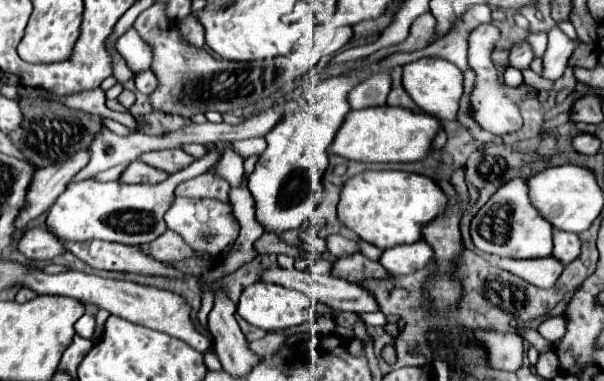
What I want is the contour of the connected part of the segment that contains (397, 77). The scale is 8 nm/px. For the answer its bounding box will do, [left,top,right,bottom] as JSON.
[389,71,421,113]

